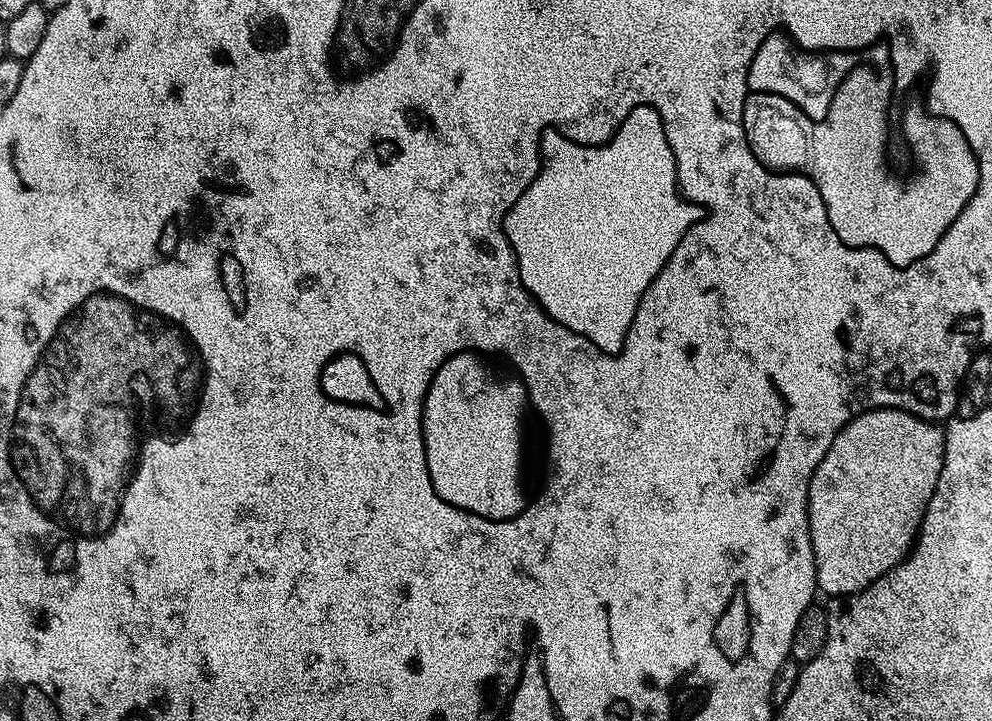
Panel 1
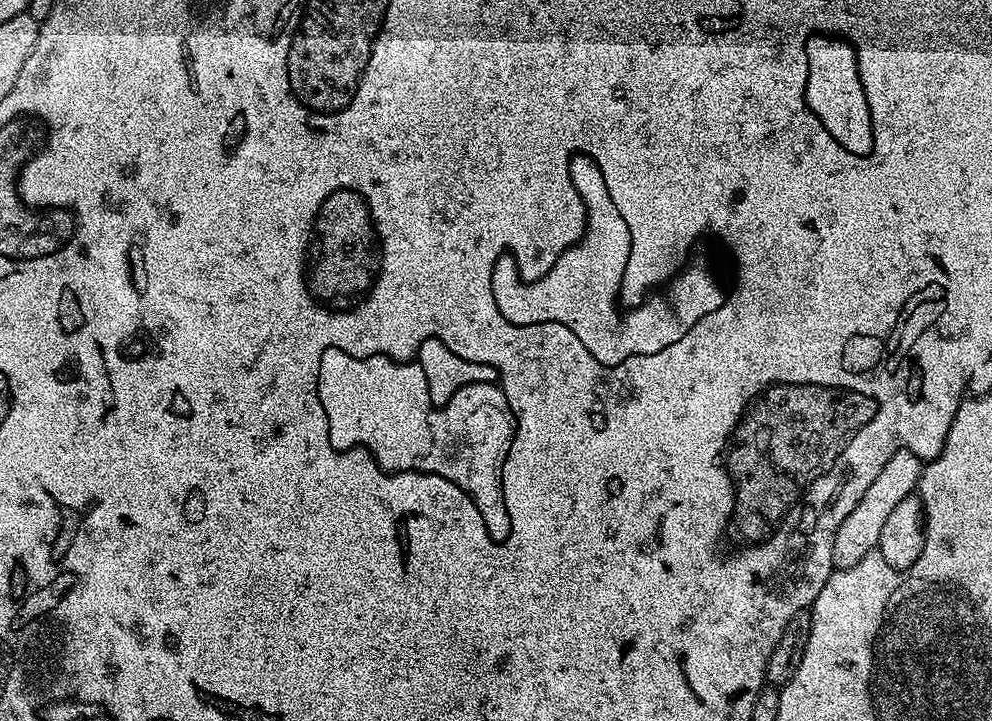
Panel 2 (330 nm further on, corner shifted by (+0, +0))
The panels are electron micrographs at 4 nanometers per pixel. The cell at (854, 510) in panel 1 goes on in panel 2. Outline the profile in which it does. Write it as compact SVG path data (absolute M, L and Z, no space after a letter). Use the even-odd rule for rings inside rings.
M906 448L898 449L890 458L890 462L886 462L886 466L882 466L882 474L878 474L878 478L874 478L874 482L870 482L870 490L866 490L866 494L862 494L858 506L854 506L854 510L850 510L850 514L846 514L842 526L838 526L838 530L834 534L832 562L836 568L858 566L858 562L862 562L862 558L866 558L866 554L877 551L879 535L886 518L893 513L898 502L917 491L921 471L922 461Z

